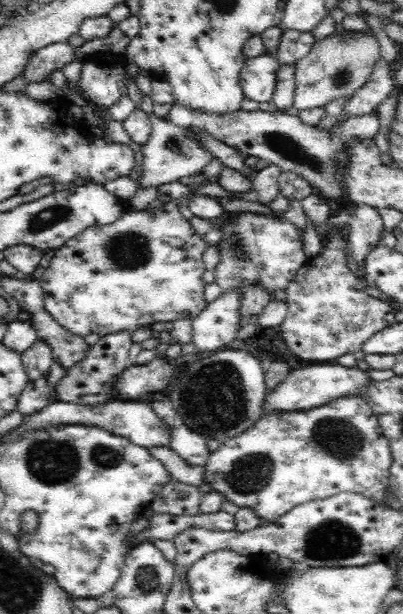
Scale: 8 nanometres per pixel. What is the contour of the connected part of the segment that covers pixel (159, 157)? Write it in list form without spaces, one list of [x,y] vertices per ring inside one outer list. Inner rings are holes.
[[[151,116],[150,123],[152,132],[149,141],[142,147],[141,176],[134,181],[137,188],[156,188],[183,177],[201,174],[203,168],[214,158],[209,150],[193,140],[191,130],[175,127],[161,117]]]

